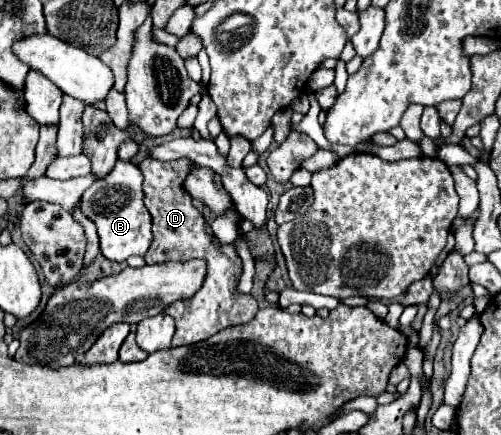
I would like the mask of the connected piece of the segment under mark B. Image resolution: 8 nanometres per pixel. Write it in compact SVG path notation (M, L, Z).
M117 162L109 176L93 182L83 198L81 210L97 226L101 254L113 262L125 262L129 256L145 256L151 246L151 216L143 204L143 176L131 162Z

